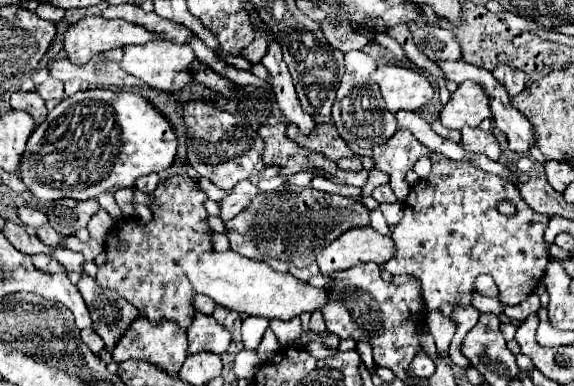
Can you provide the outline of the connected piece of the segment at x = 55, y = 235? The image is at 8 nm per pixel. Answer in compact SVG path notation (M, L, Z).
M42 225L42 227L36 231L36 235L38 235L40 241L46 243L46 245L58 245L58 243L62 241L62 235L60 235L58 231L54 231L50 225Z

